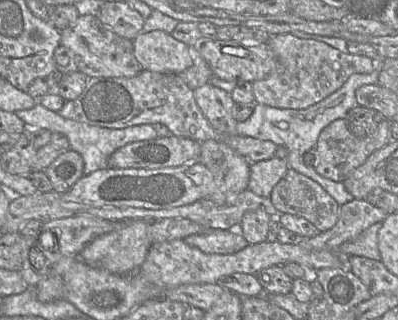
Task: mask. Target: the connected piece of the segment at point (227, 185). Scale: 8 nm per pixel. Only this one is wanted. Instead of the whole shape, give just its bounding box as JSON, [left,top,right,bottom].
[199,140,250,205]

